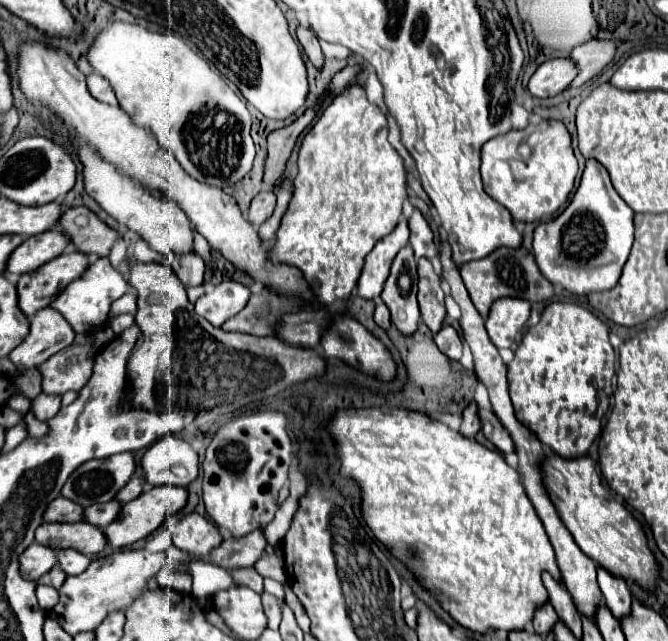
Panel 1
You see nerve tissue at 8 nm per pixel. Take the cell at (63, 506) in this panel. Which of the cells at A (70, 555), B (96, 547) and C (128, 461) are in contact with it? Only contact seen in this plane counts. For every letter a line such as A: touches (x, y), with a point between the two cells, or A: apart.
A: apart
B: touches (64, 522)
C: touches (73, 500)

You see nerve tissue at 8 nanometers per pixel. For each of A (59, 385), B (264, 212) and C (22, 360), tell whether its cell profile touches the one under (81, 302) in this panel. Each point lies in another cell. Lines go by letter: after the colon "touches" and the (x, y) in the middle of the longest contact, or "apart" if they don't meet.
A: touches (83, 333)
B: apart
C: touches (64, 318)

